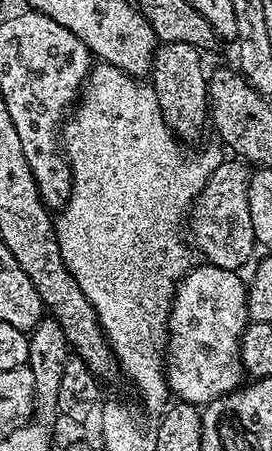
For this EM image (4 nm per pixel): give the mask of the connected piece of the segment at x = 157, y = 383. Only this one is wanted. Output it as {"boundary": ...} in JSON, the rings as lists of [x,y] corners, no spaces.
{"boundary":[[[97,62],[88,72],[87,79],[84,80],[83,88],[78,96],[78,102],[71,112],[70,118],[62,127],[62,154],[68,160],[68,168],[72,171],[72,192],[68,197],[68,202],[64,204],[55,220],[56,240],[60,246],[60,252],[64,258],[64,264],[70,269],[74,281],[78,283],[78,289],[86,295],[86,301],[96,314],[96,320],[100,322],[100,328],[104,331],[108,345],[112,348],[115,362],[132,378],[132,383],[148,399],[169,398],[170,392],[168,382],[163,377],[162,352],[166,347],[166,328],[168,326],[168,311],[172,307],[172,297],[176,291],[176,285],[192,270],[194,266],[194,251],[191,246],[180,236],[180,227],[185,226],[186,216],[189,214],[192,201],[197,192],[204,187],[214,173],[214,169],[222,162],[222,155],[219,155],[214,148],[208,147],[205,151],[196,151],[193,155],[187,155],[183,151],[181,142],[172,134],[170,128],[164,123],[158,101],[154,97],[151,86],[136,87],[137,80],[131,75],[127,75],[122,69],[118,69],[109,63]]]}

